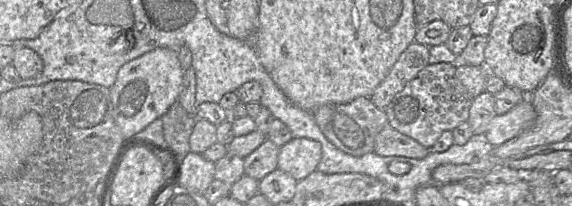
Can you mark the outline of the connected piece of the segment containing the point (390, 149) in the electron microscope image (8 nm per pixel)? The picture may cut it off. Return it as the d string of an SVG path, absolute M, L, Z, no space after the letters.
M387 124L376 136L374 153L379 156L426 157L431 150Z

